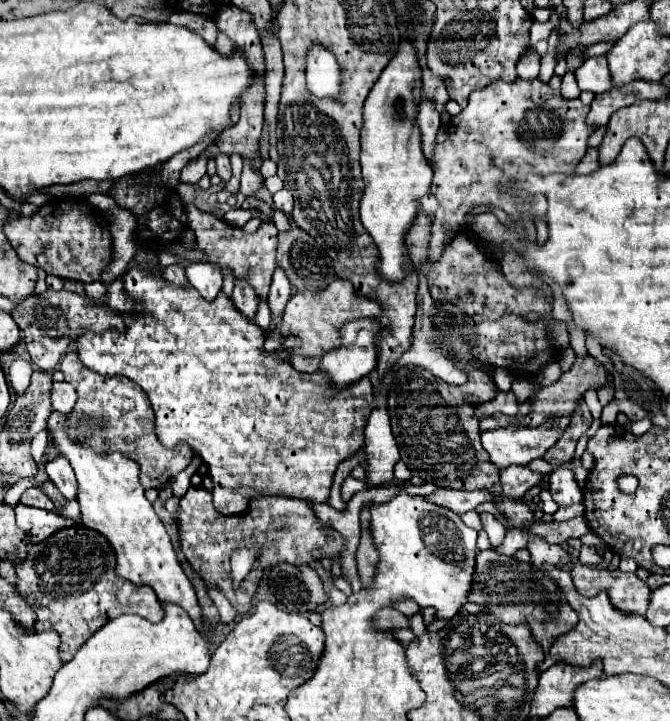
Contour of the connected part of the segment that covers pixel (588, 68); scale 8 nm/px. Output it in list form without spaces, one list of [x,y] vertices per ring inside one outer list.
[[[588,57],[588,61],[576,69],[576,83],[580,91],[592,91],[594,95],[606,93],[612,87],[606,57]]]

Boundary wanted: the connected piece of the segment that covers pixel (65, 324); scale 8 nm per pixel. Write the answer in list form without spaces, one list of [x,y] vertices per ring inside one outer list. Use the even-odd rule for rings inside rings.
[[[46,291],[44,295],[30,295],[24,301],[18,303],[18,307],[12,311],[12,319],[16,321],[16,325],[20,327],[20,333],[24,337],[24,343],[28,347],[28,353],[32,357],[32,363],[40,369],[40,371],[54,371],[62,359],[62,355],[70,349],[70,343],[76,341],[76,337],[84,331],[84,329],[92,329],[94,333],[100,333],[104,329],[110,329],[112,325],[116,325],[116,329],[120,329],[118,325],[124,325],[124,321],[120,321],[120,317],[116,317],[116,311],[104,307],[104,305],[96,305],[94,301],[80,297],[78,293],[72,291]]]

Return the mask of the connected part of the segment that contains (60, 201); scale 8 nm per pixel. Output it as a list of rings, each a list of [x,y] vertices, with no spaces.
[[[52,197],[34,215],[8,221],[4,233],[24,263],[62,279],[102,281],[102,271],[112,261],[110,221],[96,207],[84,203],[84,197]]]

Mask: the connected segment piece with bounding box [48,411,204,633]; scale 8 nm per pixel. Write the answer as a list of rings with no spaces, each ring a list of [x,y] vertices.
[[[52,413],[48,419],[48,431],[52,433],[52,441],[58,451],[70,461],[76,479],[78,479],[78,503],[82,509],[82,523],[88,529],[96,529],[100,535],[108,537],[116,553],[116,575],[136,583],[148,585],[154,589],[156,597],[162,603],[180,605],[194,625],[204,633],[202,625],[202,609],[198,605],[196,593],[188,577],[184,575],[178,557],[172,549],[170,537],[154,513],[152,503],[144,497],[144,487],[140,485],[140,471],[136,461],[130,461],[122,453],[112,453],[108,457],[100,457],[90,447],[82,447],[68,439],[66,435],[66,415]]]

